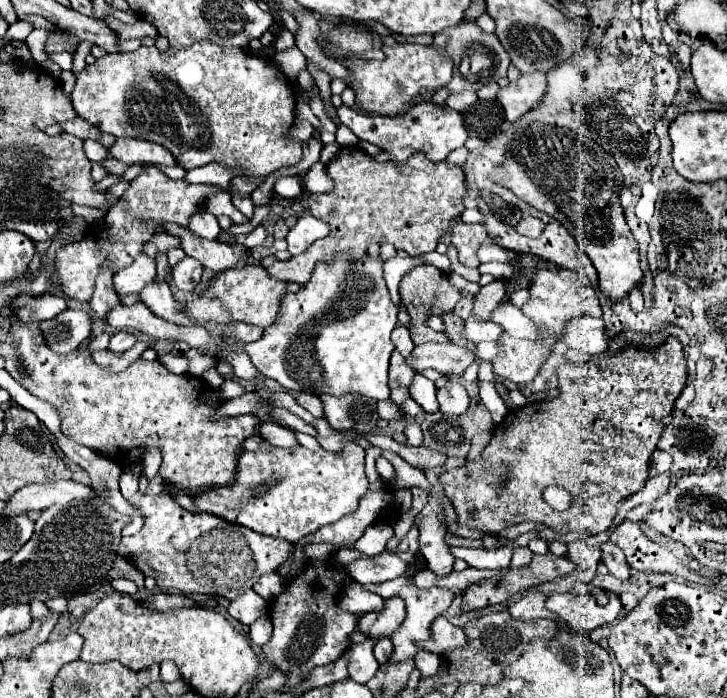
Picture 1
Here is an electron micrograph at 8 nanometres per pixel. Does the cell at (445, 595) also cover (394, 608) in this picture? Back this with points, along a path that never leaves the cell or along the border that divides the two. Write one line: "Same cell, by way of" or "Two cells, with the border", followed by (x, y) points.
Two cells, with the border (386, 598), (392, 598), (392, 596), (400, 596), (401, 599), (404, 599), (406, 605), (405, 620), (403, 621), (403, 624), (390, 637)

